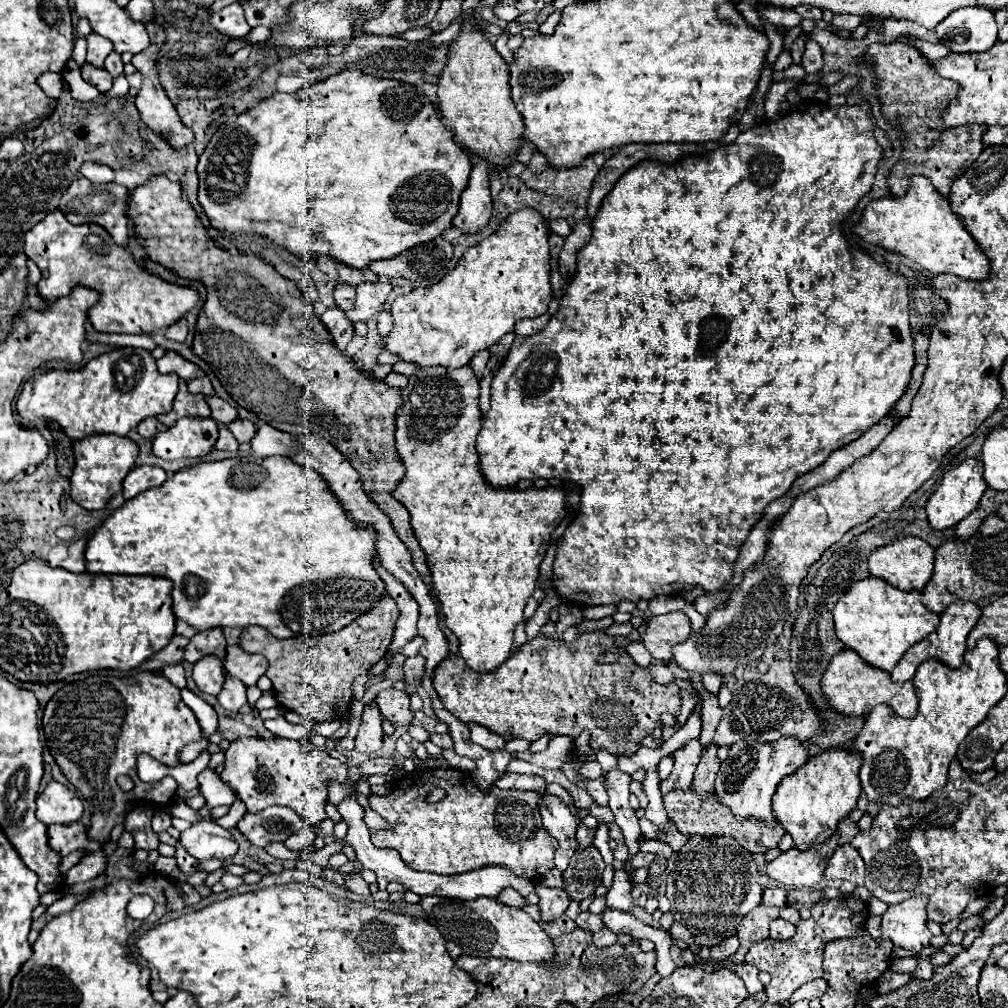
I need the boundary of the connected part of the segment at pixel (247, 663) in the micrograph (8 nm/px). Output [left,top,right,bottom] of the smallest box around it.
[224,645,268,685]

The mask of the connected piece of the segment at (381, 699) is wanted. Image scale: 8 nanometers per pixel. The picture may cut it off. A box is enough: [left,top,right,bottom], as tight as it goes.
[376,689,412,727]

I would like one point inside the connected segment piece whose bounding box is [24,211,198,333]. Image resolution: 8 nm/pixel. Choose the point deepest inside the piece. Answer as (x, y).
(133, 301)

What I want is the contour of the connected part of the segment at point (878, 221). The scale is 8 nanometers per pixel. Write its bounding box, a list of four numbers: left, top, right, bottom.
[856,175,990,279]

